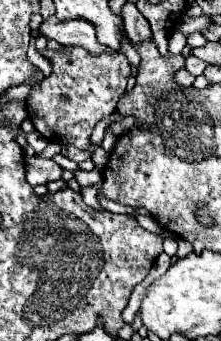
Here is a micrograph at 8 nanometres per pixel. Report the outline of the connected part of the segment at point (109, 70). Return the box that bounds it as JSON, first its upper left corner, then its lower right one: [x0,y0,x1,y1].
[27,47,131,171]

